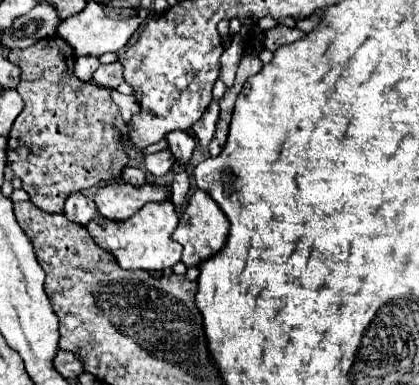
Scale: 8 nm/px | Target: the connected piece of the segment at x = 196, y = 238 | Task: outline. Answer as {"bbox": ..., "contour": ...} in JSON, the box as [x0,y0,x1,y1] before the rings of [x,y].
{"bbox":[171,191,231,267],"contour":[[[195,191],[191,195],[189,205],[187,205],[179,225],[177,225],[177,231],[171,235],[171,239],[183,245],[181,261],[187,267],[193,267],[193,265],[199,265],[205,259],[213,257],[215,253],[219,253],[225,247],[225,241],[227,241],[227,235],[229,235],[229,227],[231,227],[231,223],[225,217],[225,213],[219,209],[219,205],[205,191]]]}

